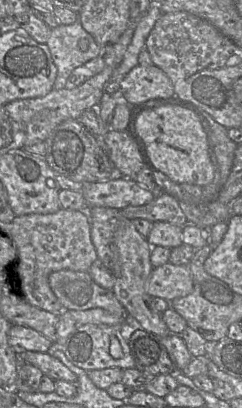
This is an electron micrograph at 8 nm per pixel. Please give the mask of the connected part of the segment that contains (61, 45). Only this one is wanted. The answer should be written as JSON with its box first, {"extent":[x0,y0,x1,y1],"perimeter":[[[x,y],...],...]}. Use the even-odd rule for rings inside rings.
{"extent":[46,20,105,89],"perimeter":[[[77,20],[73,24],[61,24],[51,29],[46,45],[57,67],[54,89],[63,89],[72,71],[86,62],[102,56],[105,47],[100,46]],[[86,38],[90,42],[87,51],[81,51],[78,43]]]}

